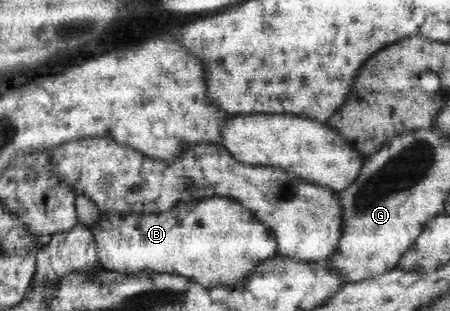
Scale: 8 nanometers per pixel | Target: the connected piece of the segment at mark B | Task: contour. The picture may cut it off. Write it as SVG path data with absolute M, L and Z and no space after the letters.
M207 196L203 199L194 199L190 201L179 202L175 209L171 208L166 212L139 212L139 213L127 213L127 215L121 215L120 213L107 213L106 211L100 212L100 222L91 228L93 236L95 236L95 244L97 244L97 254L99 254L99 263L103 264L103 267L107 270L118 271L127 274L137 274L138 271L146 271L158 274L177 274L187 279L198 283L201 287L207 287L211 289L219 285L235 285L237 282L244 280L259 264L271 257L278 255L277 242L275 242L275 236L271 237L271 231L269 226L265 227L265 224L261 223L257 216L247 209L247 207L241 206L239 202L233 200L231 197L221 196Z

